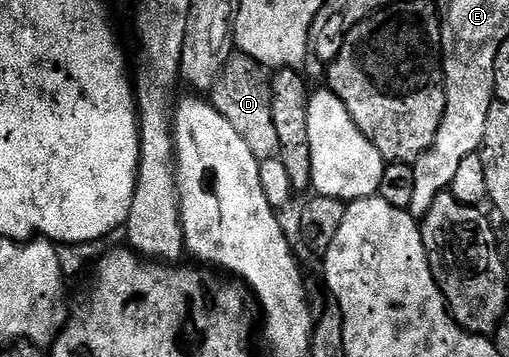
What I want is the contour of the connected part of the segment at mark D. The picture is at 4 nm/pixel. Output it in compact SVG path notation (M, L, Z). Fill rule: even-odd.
M234 54L223 66L219 78L215 82L211 93L211 103L227 122L247 142L251 154L257 160L276 160L281 155L279 150L279 134L275 131L275 121L271 118L271 86L270 73L261 63L252 60L244 54Z

